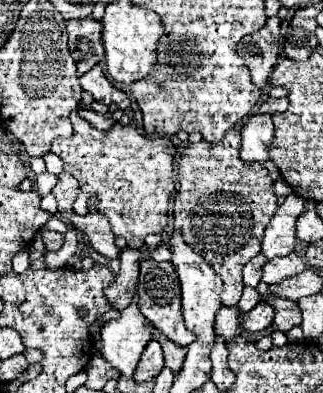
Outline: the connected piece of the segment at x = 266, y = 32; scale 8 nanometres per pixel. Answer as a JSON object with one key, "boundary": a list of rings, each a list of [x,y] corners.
{"boundary":[[[277,16],[269,18],[267,24],[255,32],[245,36],[239,42],[239,56],[245,60],[253,84],[257,88],[265,88],[269,74],[273,70],[273,64],[277,64],[279,58],[279,24],[281,20]]]}

